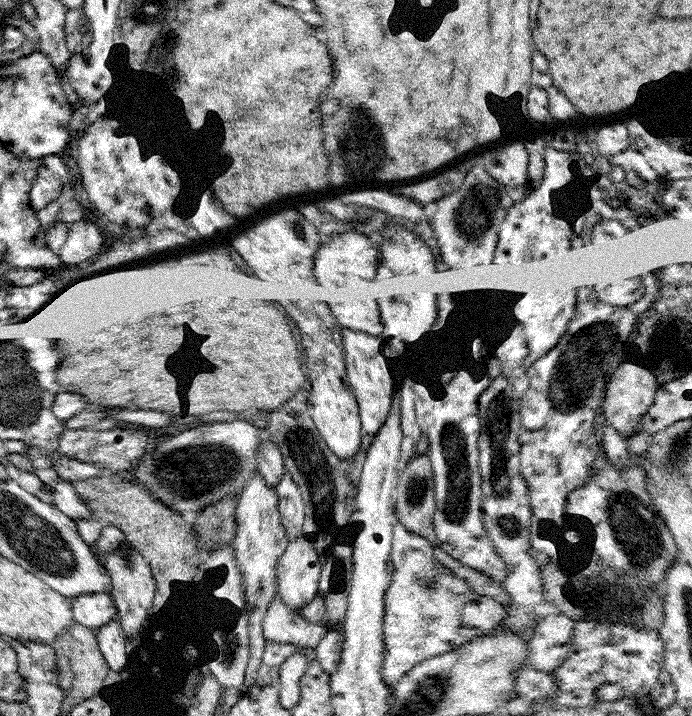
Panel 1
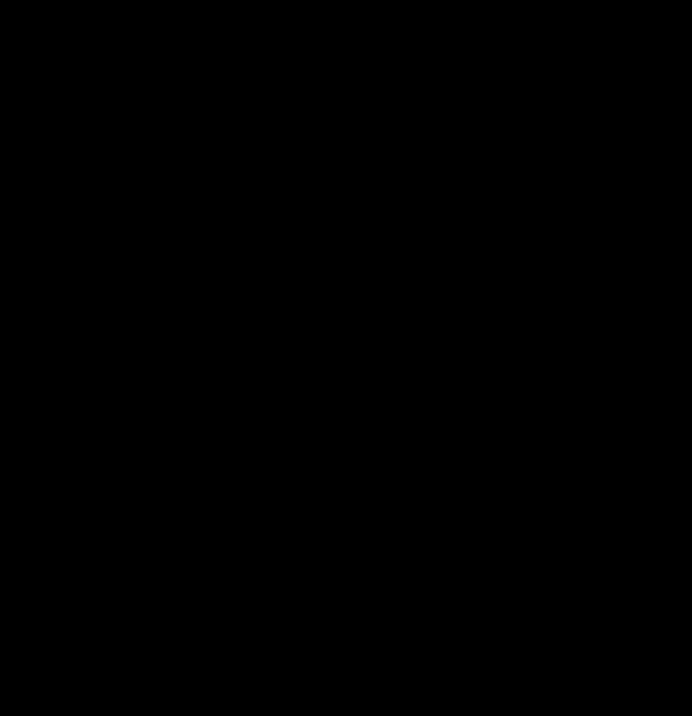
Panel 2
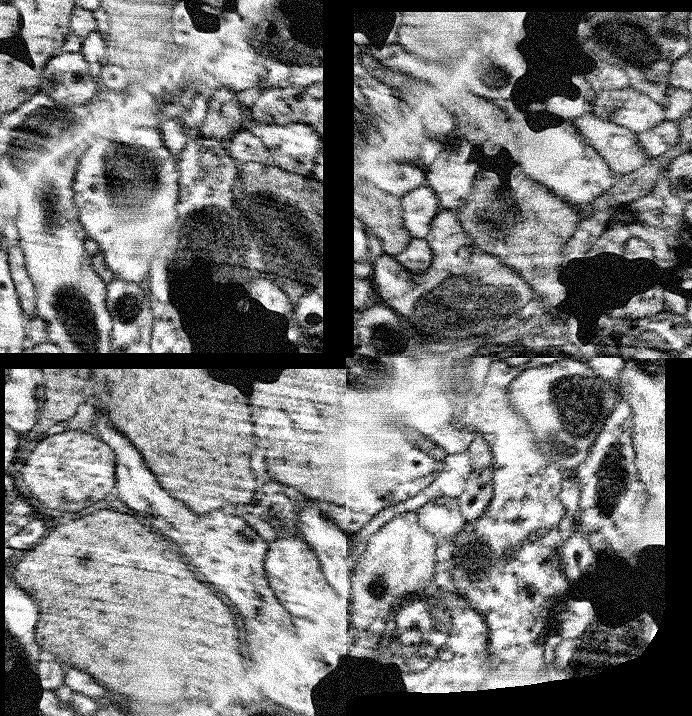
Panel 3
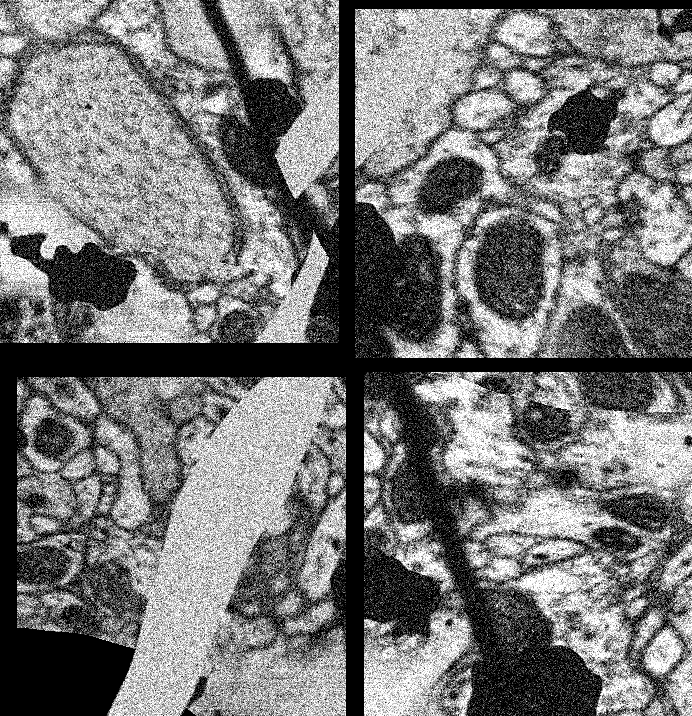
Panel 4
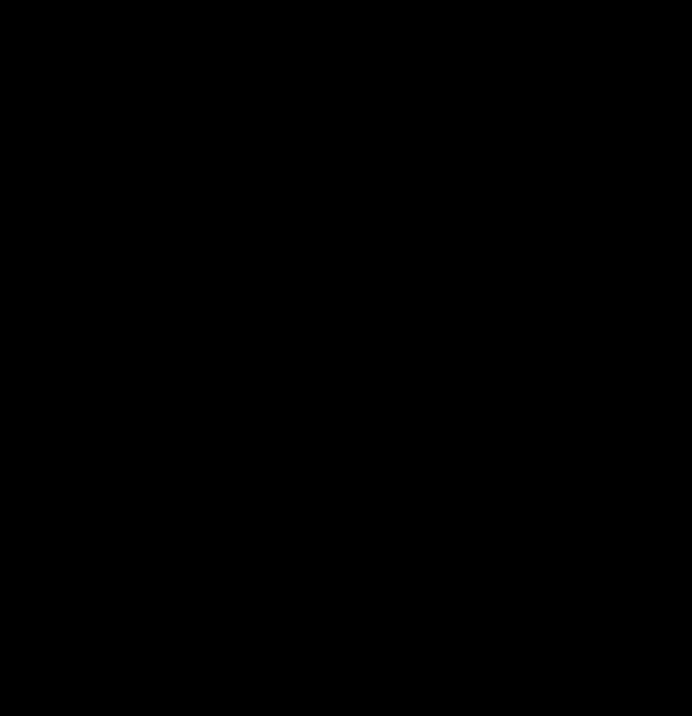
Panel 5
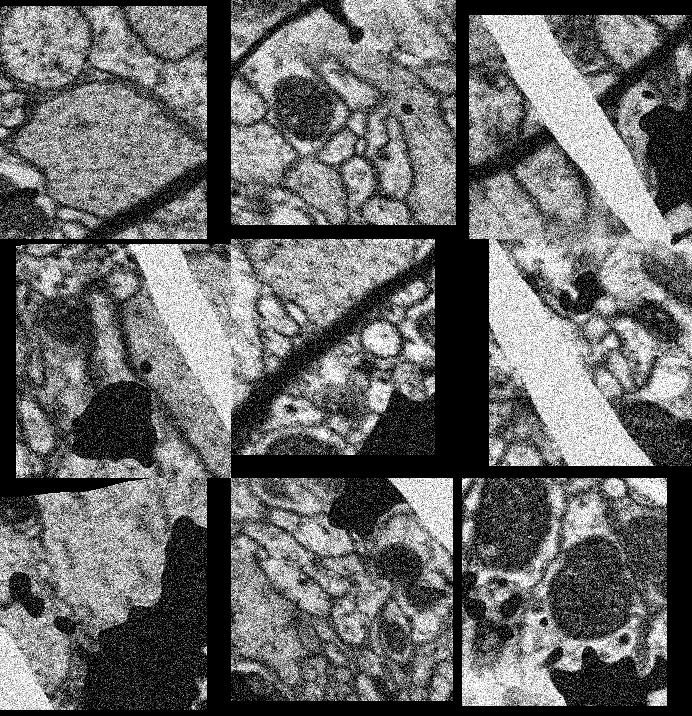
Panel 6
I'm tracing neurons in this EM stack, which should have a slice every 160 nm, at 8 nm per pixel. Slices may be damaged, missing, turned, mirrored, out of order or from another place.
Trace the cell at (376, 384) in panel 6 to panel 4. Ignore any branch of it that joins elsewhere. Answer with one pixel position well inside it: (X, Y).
(667, 231)

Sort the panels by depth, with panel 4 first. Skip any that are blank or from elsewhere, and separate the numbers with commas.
4, 6, 3, 1

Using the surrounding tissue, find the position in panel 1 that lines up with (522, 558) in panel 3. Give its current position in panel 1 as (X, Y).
(617, 696)

